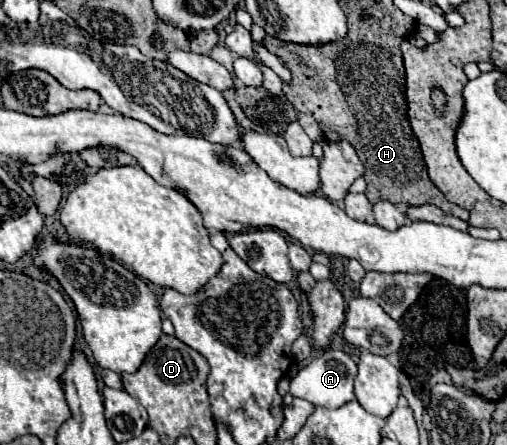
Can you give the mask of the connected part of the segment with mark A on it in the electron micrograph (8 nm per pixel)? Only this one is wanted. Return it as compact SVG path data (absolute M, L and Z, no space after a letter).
M328 349L328 351L320 353L310 365L300 369L290 379L290 395L306 399L312 405L322 405L322 407L328 407L328 409L338 409L338 407L346 405L348 401L356 399L354 397L354 389L352 389L356 373L358 373L358 369L356 369L356 363L350 359L350 355L346 355L344 351Z

